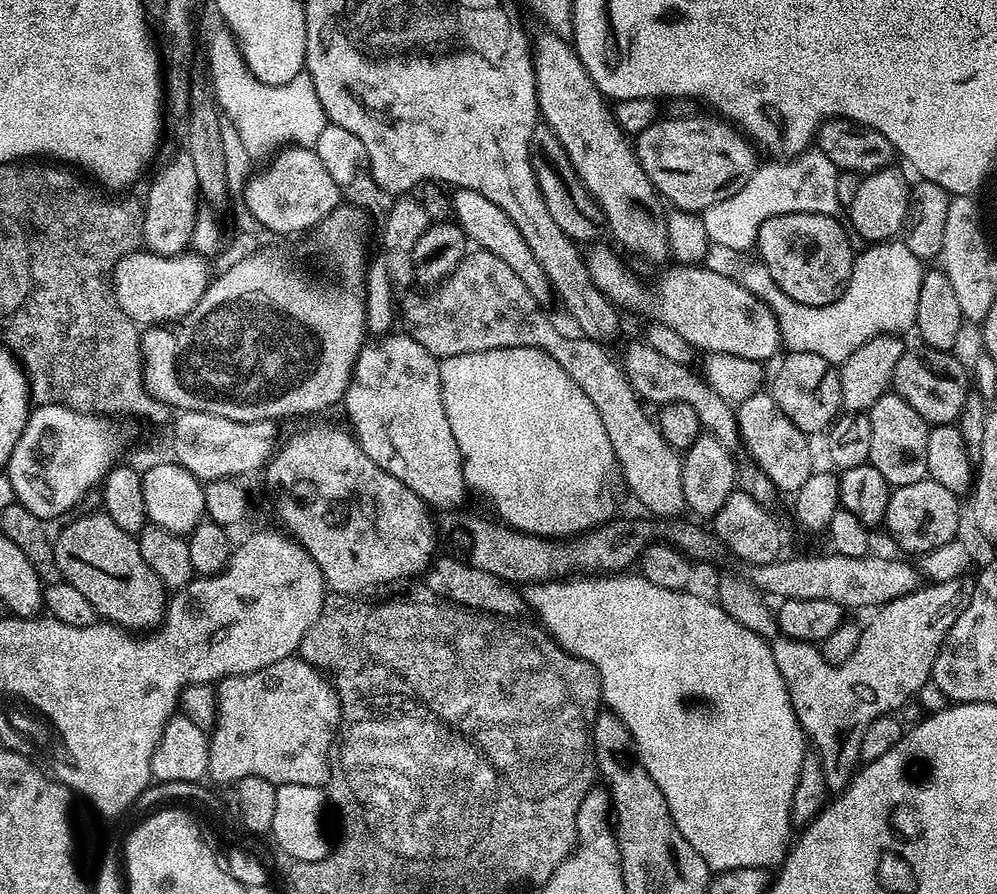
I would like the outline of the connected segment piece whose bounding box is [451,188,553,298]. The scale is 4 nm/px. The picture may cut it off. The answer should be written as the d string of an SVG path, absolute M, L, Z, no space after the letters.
M462 188L455 195L451 197L454 220L466 233L469 241L477 249L490 251L498 258L502 258L502 261L506 262L519 278L522 278L522 283L526 289L530 290L530 294L537 298L551 297L553 295L552 286L548 283L542 266L538 266L538 258L534 258L530 246L526 246L526 238L522 238L518 226L514 226L514 222L507 214L498 210L498 206L494 206L494 202L490 202L490 198L482 198L482 194L478 194L474 190Z

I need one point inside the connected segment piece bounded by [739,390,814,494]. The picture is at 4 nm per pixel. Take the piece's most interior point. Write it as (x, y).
(778, 448)

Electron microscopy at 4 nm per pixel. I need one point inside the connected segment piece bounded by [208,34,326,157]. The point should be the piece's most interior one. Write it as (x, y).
(266, 119)

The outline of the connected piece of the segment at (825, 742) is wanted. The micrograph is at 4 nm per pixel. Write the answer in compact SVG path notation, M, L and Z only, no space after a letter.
M967 575L957 580L934 584L925 583L915 588L910 594L892 600L888 604L877 607L871 613L872 621L863 625L858 638L858 650L846 658L841 664L828 664L817 645L802 642L798 638L778 635L770 640L774 654L774 666L778 666L778 674L782 674L782 682L786 682L786 690L790 694L790 702L794 714L798 718L804 735L814 747L815 755L820 757L820 765L826 778L829 793L839 794L852 781L861 763L860 747L862 734L866 734L866 726L879 716L899 713L899 708L932 679L932 667L936 661L940 647L944 645L949 630L954 622L966 610L970 598L976 589L975 579Z

